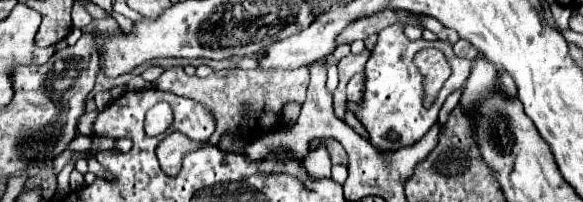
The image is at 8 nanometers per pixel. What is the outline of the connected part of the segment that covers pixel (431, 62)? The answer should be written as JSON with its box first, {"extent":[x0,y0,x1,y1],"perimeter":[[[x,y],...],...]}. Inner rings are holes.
{"extent":[415,49,451,105],"perimeter":[[[435,49],[435,57],[431,55],[415,55],[415,63],[423,75],[423,87],[425,87],[425,97],[423,97],[423,105],[431,105],[435,101],[435,97],[439,95],[443,83],[447,81],[447,77],[451,75],[449,63],[445,61],[443,53],[439,49]]]}

